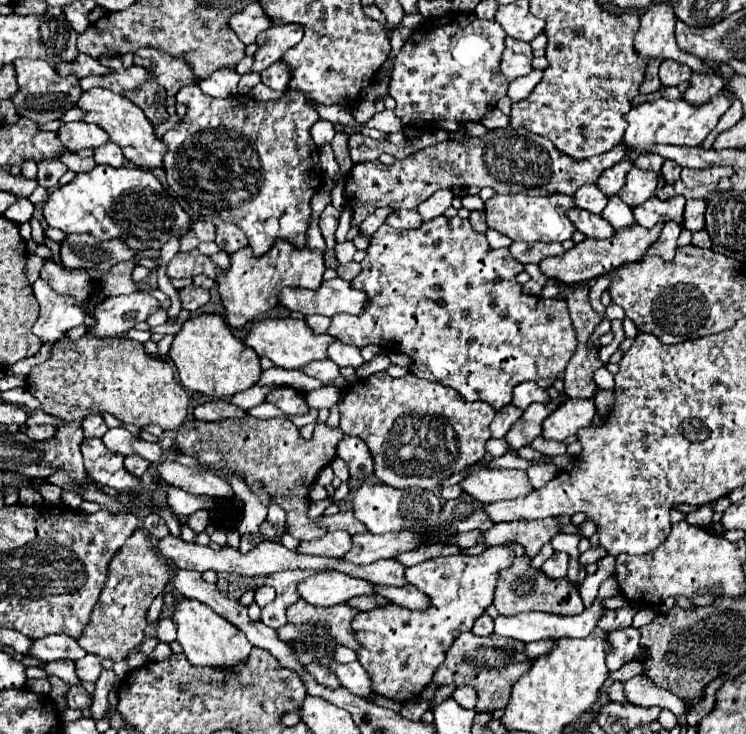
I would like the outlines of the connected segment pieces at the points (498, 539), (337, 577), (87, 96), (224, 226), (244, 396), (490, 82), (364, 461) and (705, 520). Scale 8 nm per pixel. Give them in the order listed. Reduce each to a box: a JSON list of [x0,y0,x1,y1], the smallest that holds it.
[[484,518,562,558],[300,570,374,606],[78,88,168,170],[202,218,248,254],[230,386,272,410],[390,12,508,130],[338,436,374,478],[686,504,712,528]]

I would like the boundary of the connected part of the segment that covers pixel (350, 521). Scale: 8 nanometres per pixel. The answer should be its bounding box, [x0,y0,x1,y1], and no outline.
[314,510,366,534]

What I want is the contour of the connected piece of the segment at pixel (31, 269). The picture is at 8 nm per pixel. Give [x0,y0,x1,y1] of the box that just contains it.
[26,254,44,284]

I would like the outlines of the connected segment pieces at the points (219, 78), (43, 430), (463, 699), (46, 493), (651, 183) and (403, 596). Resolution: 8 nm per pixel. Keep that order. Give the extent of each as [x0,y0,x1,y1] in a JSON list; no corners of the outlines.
[[200,70,240,98],[26,426,56,442],[452,686,476,708],[40,484,62,504],[620,168,656,206],[376,584,430,610]]

